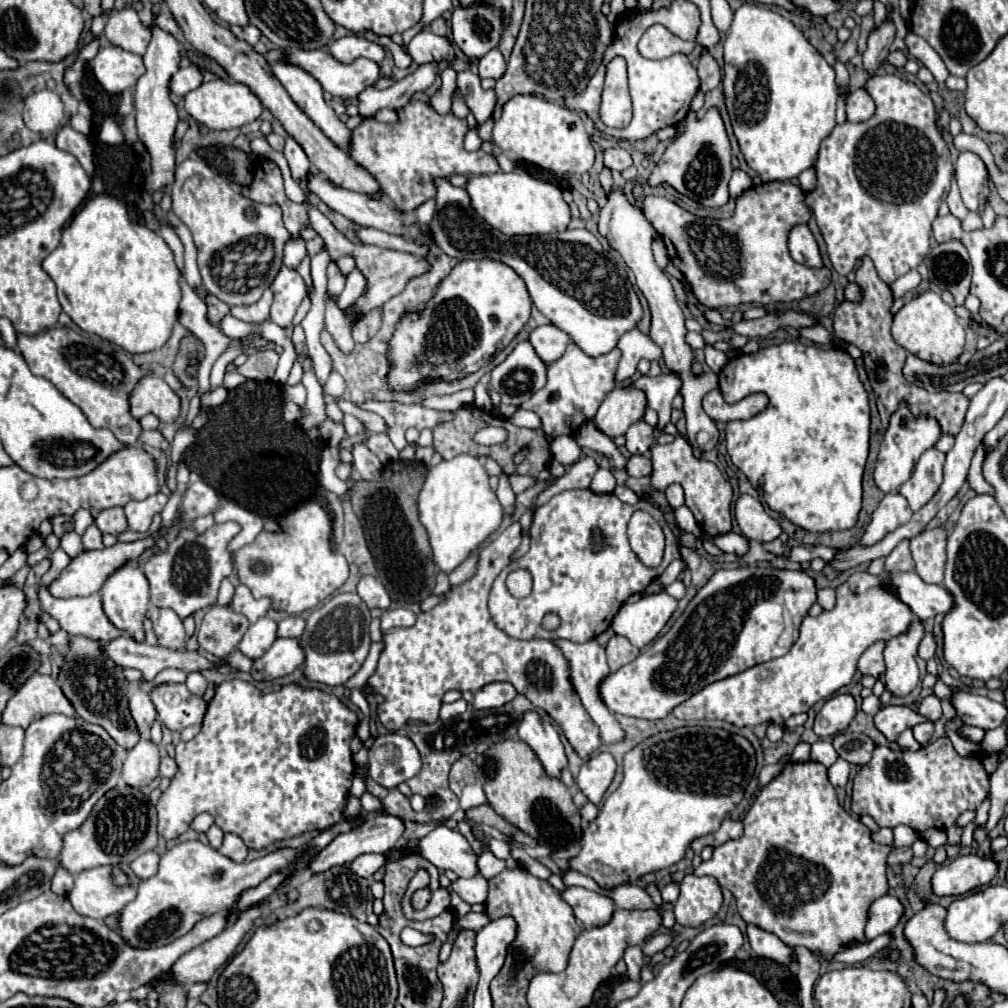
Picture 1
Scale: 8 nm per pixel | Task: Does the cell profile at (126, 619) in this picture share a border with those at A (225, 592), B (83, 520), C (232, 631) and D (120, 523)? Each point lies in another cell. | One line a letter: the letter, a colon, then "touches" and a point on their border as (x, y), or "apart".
A: apart
B: apart
C: apart
D: apart

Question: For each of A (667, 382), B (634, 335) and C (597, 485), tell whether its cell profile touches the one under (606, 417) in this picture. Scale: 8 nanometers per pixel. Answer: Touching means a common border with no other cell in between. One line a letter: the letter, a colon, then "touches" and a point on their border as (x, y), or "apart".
A: touches (641, 391)
B: touches (623, 382)
C: apart

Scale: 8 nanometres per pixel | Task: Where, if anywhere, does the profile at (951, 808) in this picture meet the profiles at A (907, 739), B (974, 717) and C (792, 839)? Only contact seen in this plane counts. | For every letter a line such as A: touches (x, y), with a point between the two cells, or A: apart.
A: touches (912, 749)
B: apart
C: touches (908, 826)

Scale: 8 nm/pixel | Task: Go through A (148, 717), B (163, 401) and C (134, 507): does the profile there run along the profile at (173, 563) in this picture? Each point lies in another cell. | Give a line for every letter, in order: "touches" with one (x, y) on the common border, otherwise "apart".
A: apart
B: apart
C: apart

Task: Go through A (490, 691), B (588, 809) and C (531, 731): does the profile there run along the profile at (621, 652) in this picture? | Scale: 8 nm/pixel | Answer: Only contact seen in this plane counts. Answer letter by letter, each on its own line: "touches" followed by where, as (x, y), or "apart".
A: apart
B: apart
C: apart

